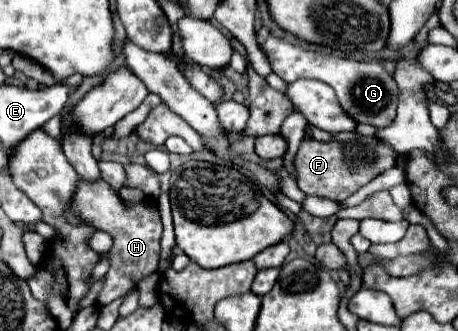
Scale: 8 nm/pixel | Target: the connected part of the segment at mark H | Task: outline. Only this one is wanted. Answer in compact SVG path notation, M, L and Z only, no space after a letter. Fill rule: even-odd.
M79 180L79 188L75 190L75 200L71 200L71 212L67 212L67 220L73 224L91 224L95 230L103 230L111 234L113 246L107 252L109 270L105 274L105 284L97 296L99 306L107 306L109 302L131 292L137 282L157 270L159 254L161 254L161 234L163 224L161 216L155 210L151 200L143 200L135 206L125 206L117 192L105 180Z

